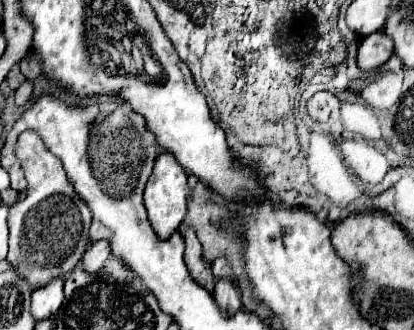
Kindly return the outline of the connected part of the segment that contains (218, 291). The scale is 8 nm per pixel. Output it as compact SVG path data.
M216 280L214 300L216 300L216 304L222 308L224 314L236 314L236 312L242 310L240 292L238 292L238 288L234 286L232 280Z

